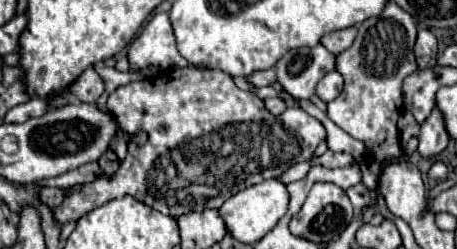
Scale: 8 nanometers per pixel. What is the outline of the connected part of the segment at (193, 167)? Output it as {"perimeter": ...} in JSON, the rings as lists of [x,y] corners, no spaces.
{"perimeter":[[[179,67],[143,81],[131,81],[109,95],[107,111],[117,119],[123,131],[145,131],[147,143],[129,143],[127,157],[125,161],[121,161],[113,177],[97,177],[91,183],[67,187],[63,203],[53,209],[53,219],[59,225],[77,221],[89,211],[123,195],[131,195],[137,201],[169,217],[179,217],[191,211],[203,211],[207,207],[219,209],[219,205],[223,205],[241,189],[247,189],[267,179],[279,179],[291,165],[311,161],[317,145],[323,143],[327,137],[321,121],[307,115],[299,105],[285,109],[281,115],[271,115],[265,109],[263,99],[259,99],[253,91],[241,91],[233,83],[233,79],[219,69]]]}

